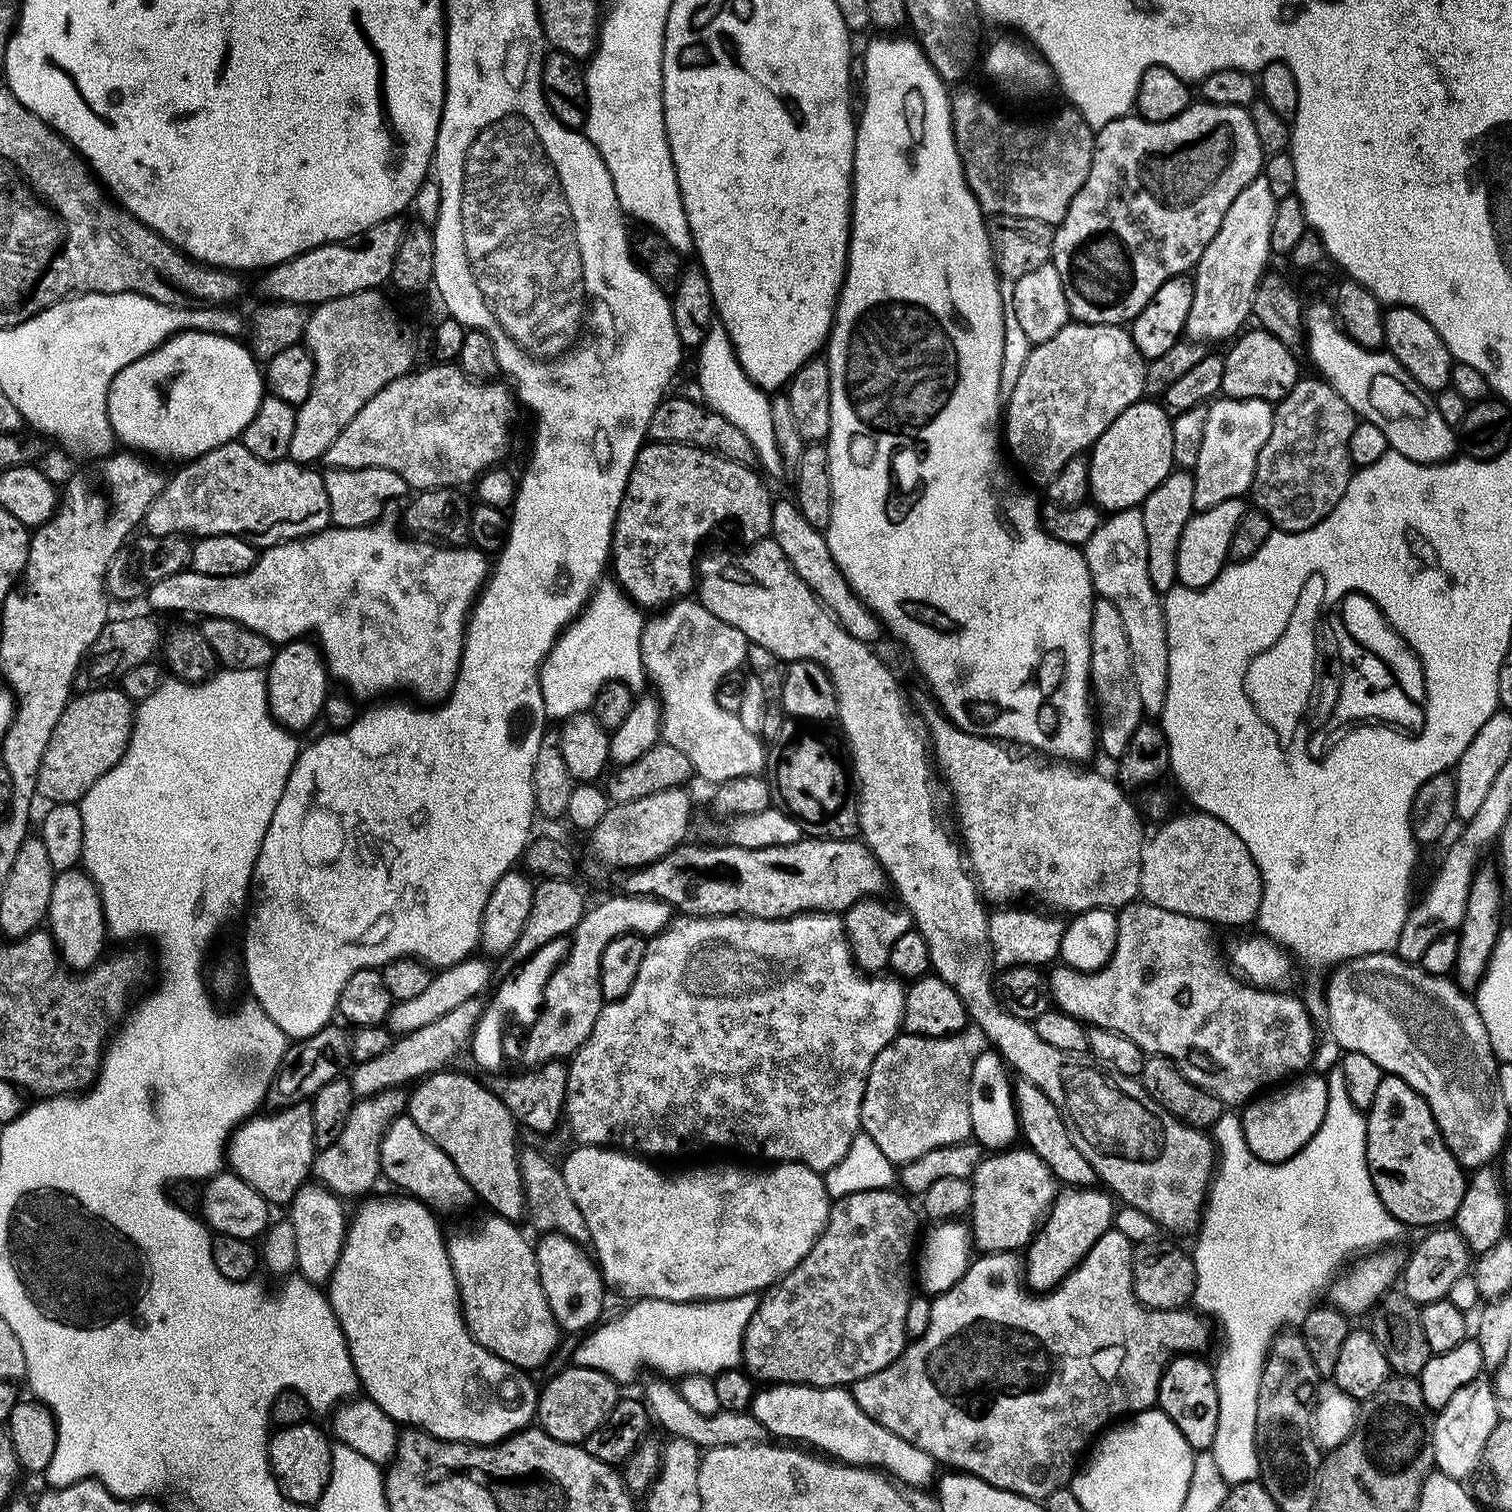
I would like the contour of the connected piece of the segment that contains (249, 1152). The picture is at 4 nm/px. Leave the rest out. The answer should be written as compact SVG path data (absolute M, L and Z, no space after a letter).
M308 1102L282 1108L271 1114L272 1120L268 1116L260 1116L261 1114L253 1115L229 1136L226 1164L235 1176L254 1186L254 1190L258 1190L258 1194L262 1194L262 1198L268 1201L269 1205L288 1206L291 1205L294 1194L298 1194L300 1187L309 1183L312 1176L312 1161L316 1159L318 1151L314 1142L314 1114L312 1105Z

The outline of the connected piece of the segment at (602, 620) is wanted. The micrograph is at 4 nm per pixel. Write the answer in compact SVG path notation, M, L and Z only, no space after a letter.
M601 582L596 585L588 603L584 605L580 615L560 633L556 645L548 651L544 665L540 668L540 689L544 703L544 716L553 716L556 722L563 722L570 714L586 712L592 707L592 699L606 682L621 680L630 686L633 694L639 693L643 684L646 684L644 663L642 662L642 630L644 629L645 613L631 598L625 594L624 589L615 582Z

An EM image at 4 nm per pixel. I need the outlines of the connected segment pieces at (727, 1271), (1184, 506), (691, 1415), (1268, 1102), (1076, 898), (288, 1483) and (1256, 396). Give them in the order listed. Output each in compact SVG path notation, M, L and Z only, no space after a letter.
M580 1144L576 1148L560 1164L566 1187L590 1231L589 1243L591 1249L593 1247L595 1250L593 1253L605 1285L612 1287L613 1284L618 1291L632 1296L628 1298L691 1304L697 1300L725 1300L747 1292L759 1293L761 1290L767 1290L790 1270L794 1270L794 1266L798 1266L798 1262L802 1262L806 1254L810 1254L814 1242L820 1237L828 1221L830 1197L824 1185L823 1175L806 1164L776 1162L768 1166L765 1172L751 1172L748 1168L692 1168L680 1174L670 1175L652 1166L653 1163L649 1159L614 1146Z
M1176 470L1166 477L1162 486L1147 496L1140 508L1142 523L1146 525L1146 570L1150 570L1150 582L1161 594L1177 587L1178 544L1183 527L1194 513L1194 476L1188 470Z
M652 1378L644 1388L642 1399L648 1405L653 1421L656 1420L672 1436L681 1436L694 1442L701 1449L721 1448L722 1446L742 1445L763 1441L766 1431L762 1423L748 1412L719 1411L715 1416L703 1416L682 1398L677 1385L668 1378Z
M1308 1075L1295 1079L1298 1081L1254 1104L1249 1103L1243 1109L1241 1128L1248 1151L1265 1163L1280 1163L1300 1152L1325 1120L1329 1106L1327 1079L1323 1075Z
M925 694L925 696L920 696L916 700L914 700L914 708L918 713L919 719L922 721L923 727L926 729L927 739L930 741L930 752L934 757L935 767L938 769L939 775L940 772L944 775L944 780L948 783L948 788L952 791L952 800L956 803L956 820L960 823L960 836L959 839L962 841L963 851L966 853L967 859L970 861L970 871L979 887L981 897L985 901L991 902L993 900L993 905L996 906L1004 906L1009 902L1020 902L1023 896L1037 896L1038 899L1041 900L1039 903L1043 905L1045 909L1055 910L1057 913L1065 914L1064 912L1068 912L1067 914L1075 914L1078 912L1085 912L1086 910L1094 910L1095 908L1106 908L1109 910L1119 910L1121 908L1125 908L1128 904L1133 903L1140 896L1140 867L1142 866L1142 850L1144 849L1144 845L1146 843L1146 831L1144 832L1144 824L1140 821L1142 819L1141 813L1138 811L1136 813L1136 808L1134 805L1128 801L1129 793L1125 791L1125 789L1121 788L1119 783L1111 775L1103 776L1100 772L1087 772L1084 769L1084 766L1077 766L1072 762L1061 762L1056 758L1045 758L1040 754L1024 754L1028 756L1019 756L1016 751L1013 750L1007 743L1001 742L999 740L994 740L990 736L975 736L974 734L970 734L969 732L963 732L961 728L956 727L955 724L952 723L951 720L948 719L947 716L944 715L943 711L938 707L935 699L931 695Z
M312 1422L276 1428L268 1442L268 1461L285 1496L299 1504L312 1506L322 1498L332 1477L332 1444L324 1437L323 1430L315 1428Z
M1253 327L1253 332L1244 330L1239 333L1231 341L1232 349L1223 353L1224 365L1222 366L1222 386L1220 392L1230 400L1266 400L1269 402L1279 402L1282 398L1286 398L1286 394L1290 394L1290 390L1294 390L1294 386L1302 379L1300 372L1300 364L1297 353L1291 352L1286 346L1282 346L1282 342L1278 342L1278 338L1274 338L1274 334L1265 332L1263 328Z

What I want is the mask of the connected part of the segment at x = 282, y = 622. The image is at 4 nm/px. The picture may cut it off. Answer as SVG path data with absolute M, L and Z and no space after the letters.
M381 518L376 521L374 524L367 524L366 526L358 526L357 528L337 528L335 526L329 526L324 529L322 532L317 532L314 536L303 536L301 540L287 540L285 544L275 544L274 546L270 546L269 548L263 549L257 555L256 561L254 562L254 566L250 570L246 570L242 574L234 574L233 576L215 576L214 574L198 574L197 572L193 572L191 570L185 570L179 572L178 574L170 574L166 578L162 578L158 582L154 582L150 585L146 592L146 601L148 600L148 604L153 608L151 611L153 613L156 612L193 612L194 615L200 616L199 618L226 618L227 620L233 620L234 622L238 622L242 626L246 626L250 630L254 630L258 634L262 634L268 640L271 640L273 644L279 646L281 644L286 644L290 640L298 640L301 638L311 637L313 634L311 632L316 632L316 636L314 635L315 643L318 645L323 658L324 663L328 665L331 675L334 677L335 683L336 680L340 684L345 684L347 691L351 693L353 697L357 701L361 700L372 700L375 701L377 698L375 696L380 696L383 692L388 692L391 688L405 688L408 692L413 692L414 695L417 696L415 699L420 702L440 702L447 697L448 693L452 691L452 687L454 686L454 682L456 681L456 675L460 673L460 659L462 658L462 654L464 653L464 638L466 635L466 629L468 626L468 618L469 615L475 605L476 597L480 595L481 592L484 591L484 586L488 582L488 577L490 575L490 560L485 553L481 552L479 548L475 546L441 546L436 542L429 542L424 538L409 538L399 527L395 528L394 525L388 521L388 518Z

